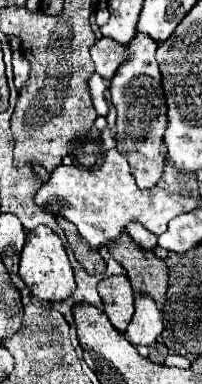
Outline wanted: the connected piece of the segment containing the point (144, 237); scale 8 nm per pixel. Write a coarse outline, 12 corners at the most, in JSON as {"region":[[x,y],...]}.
{"region":[[127,223],[127,233],[143,249],[157,245],[157,235],[141,223]]}

